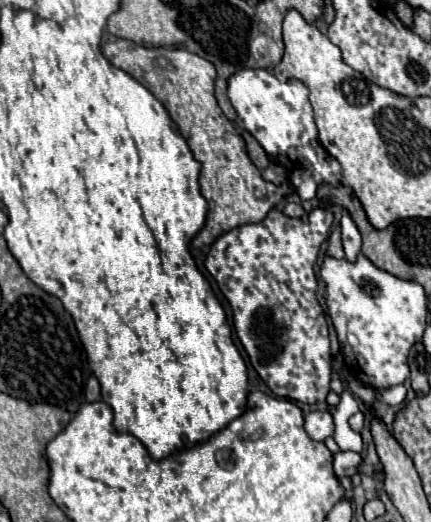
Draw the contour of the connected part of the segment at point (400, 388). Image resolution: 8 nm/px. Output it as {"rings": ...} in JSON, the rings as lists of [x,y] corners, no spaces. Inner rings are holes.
{"rings":[[[398,384],[398,386],[392,386],[384,392],[378,392],[376,398],[384,404],[390,404],[390,406],[400,406],[404,400],[406,400],[406,386],[404,384]]]}

